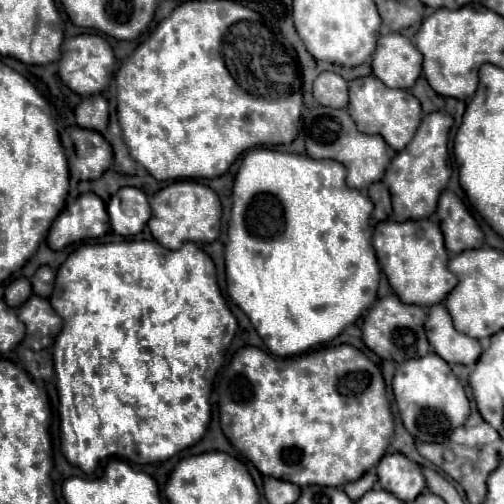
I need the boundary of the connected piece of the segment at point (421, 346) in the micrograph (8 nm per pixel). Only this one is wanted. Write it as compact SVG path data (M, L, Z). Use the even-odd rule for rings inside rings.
M389 294L381 298L365 316L363 322L363 342L369 350L373 350L379 358L383 360L393 360L397 364L409 360L409 358L419 358L431 352L431 346L425 336L425 312L421 306L413 304L403 304L397 294Z

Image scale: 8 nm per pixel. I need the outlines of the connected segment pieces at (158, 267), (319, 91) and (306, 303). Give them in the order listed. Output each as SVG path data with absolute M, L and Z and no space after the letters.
M124 239L114 243L85 244L61 264L49 302L57 310L57 314L61 314L63 318L61 334L57 336L57 342L53 345L53 364L59 394L61 452L65 458L69 452L69 462L73 466L91 474L95 472L99 462L105 458L121 458L131 464L163 462L201 440L209 424L209 412L211 412L209 394L211 394L215 372L223 364L225 346L231 342L231 338L238 329L237 320L227 308L213 274L215 274L215 268L213 268L211 258L201 248L197 248L195 242L185 242L183 248L179 250L169 250L157 244L156 241L149 240Z
M321 72L313 82L313 98L321 106L345 108L347 106L347 82L337 72Z
M249 150L239 166L233 184L233 208L231 208L231 222L229 222L229 240L225 244L225 276L227 276L227 294L231 300L249 316L251 324L265 340L267 348L281 358L303 354L309 348L329 342L339 336L345 326L353 324L363 310L367 310L377 298L379 286L379 264L375 258L375 250L371 246L371 226L369 216L373 212L373 202L361 190L353 190L345 184L345 168L341 162L335 160L313 160L307 154L291 154L291 152L277 152L277 150Z

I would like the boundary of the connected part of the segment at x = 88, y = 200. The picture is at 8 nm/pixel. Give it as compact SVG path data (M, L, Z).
M87 192L68 204L55 218L47 236L47 244L51 250L63 250L65 246L79 240L105 236L107 230L109 216L103 200L97 194Z

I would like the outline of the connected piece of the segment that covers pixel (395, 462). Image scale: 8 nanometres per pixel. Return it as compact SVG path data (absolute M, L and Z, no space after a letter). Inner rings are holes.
M399 452L385 454L377 464L377 474L381 486L403 502L413 502L425 490L425 476L419 464Z

